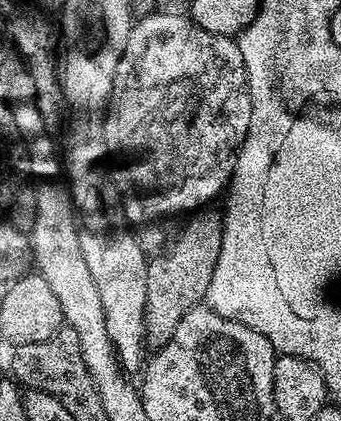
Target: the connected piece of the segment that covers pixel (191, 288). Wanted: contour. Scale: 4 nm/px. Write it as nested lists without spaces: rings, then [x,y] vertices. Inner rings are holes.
[[[201,209],[184,220],[181,232],[164,248],[162,255],[152,256],[147,269],[147,305],[145,306],[145,342],[156,349],[167,345],[192,307],[205,303],[207,285],[219,262],[219,245],[223,245],[223,215],[220,210]]]

